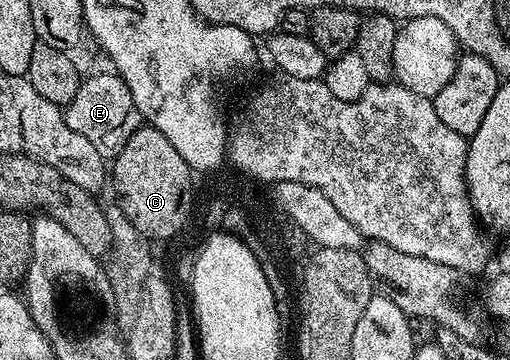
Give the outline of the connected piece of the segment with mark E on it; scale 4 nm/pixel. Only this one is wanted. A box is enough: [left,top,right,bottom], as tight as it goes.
[63,71,142,158]

